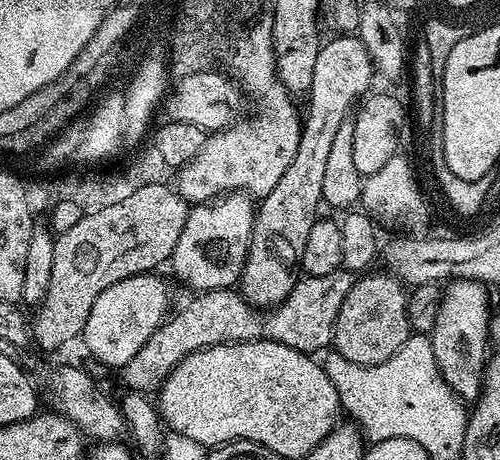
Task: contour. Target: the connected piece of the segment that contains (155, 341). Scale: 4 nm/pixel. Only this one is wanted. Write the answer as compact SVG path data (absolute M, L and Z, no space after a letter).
M342 268L325 275L304 275L298 279L291 294L267 313L254 308L233 288L198 293L173 318L166 319L139 348L139 353L125 364L121 370L125 386L142 394L156 393L179 361L211 345L266 339L306 354L324 351L332 343L339 310L356 281L356 273Z

